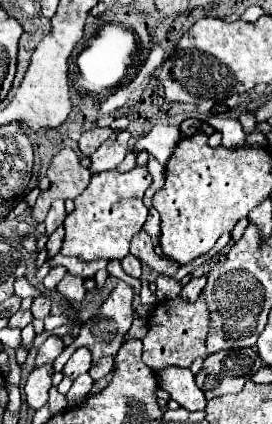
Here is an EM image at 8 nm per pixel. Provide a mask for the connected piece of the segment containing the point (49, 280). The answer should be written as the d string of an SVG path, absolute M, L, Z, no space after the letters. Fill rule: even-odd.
M56 266L52 268L44 278L43 284L46 288L55 291L56 285L59 283L60 279L64 277L64 273L66 273L66 269L64 269L64 266Z

